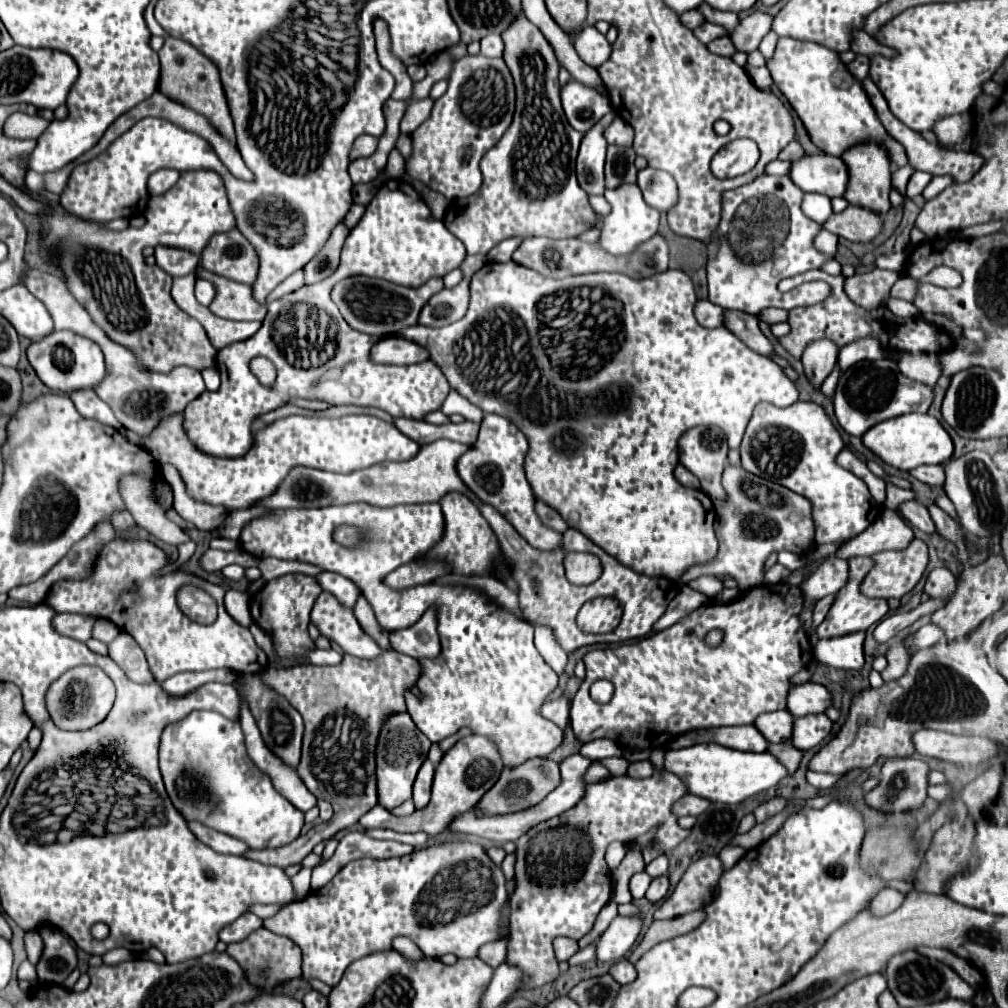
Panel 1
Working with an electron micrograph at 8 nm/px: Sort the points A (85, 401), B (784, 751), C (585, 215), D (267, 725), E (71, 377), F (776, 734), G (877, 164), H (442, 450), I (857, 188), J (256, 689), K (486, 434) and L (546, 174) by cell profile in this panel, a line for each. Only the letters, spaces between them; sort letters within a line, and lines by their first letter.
A
B
C L
D J
E
F
G I
H
K

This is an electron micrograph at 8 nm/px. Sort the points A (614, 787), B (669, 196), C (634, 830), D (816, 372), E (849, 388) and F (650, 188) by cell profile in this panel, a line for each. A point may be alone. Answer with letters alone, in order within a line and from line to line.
A C
B F
D
E

